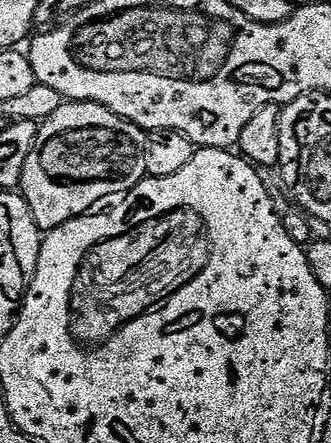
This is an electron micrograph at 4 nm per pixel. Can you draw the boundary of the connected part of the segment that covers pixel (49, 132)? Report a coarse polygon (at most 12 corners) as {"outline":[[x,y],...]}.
{"outline":[[64,101],[21,193],[40,231],[147,177],[148,131]]}

